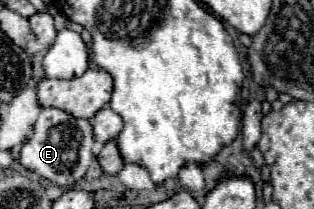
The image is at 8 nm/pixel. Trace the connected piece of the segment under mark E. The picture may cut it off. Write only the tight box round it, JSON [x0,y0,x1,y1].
[20,109,92,187]

